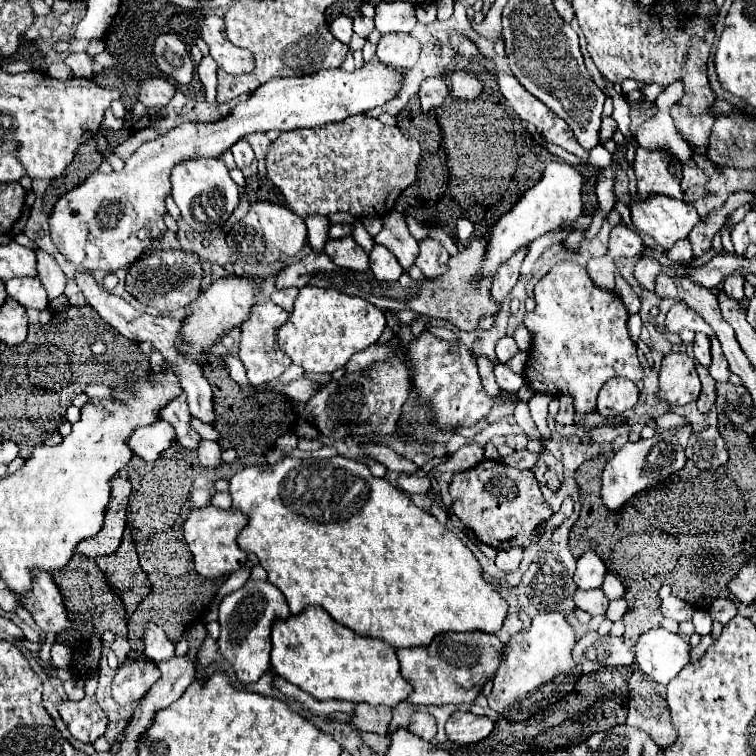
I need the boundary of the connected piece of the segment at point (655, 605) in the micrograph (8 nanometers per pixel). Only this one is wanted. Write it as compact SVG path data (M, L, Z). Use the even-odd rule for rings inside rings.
M630 581L626 583L626 601L630 607L630 613L624 615L626 619L626 631L624 637L630 641L638 641L642 633L660 627L660 591L662 585L642 585L642 581ZM648 615L648 623L638 623L638 621L646 621Z

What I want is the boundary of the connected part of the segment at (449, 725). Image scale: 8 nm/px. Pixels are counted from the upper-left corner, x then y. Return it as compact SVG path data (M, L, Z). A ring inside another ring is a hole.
M458 711L446 721L446 735L458 745L474 745L486 739L494 729L494 721L488 717L476 717L468 711Z

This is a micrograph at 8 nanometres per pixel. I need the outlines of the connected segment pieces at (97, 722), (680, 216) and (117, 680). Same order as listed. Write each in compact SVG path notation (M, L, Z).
M84 695L80 701L62 701L58 713L70 735L80 743L94 743L104 735L108 725L106 713L98 707L94 695Z
M658 193L646 199L630 195L628 209L634 227L652 235L662 249L670 249L678 239L686 239L690 229L700 221L700 215L690 203Z
M124 661L112 681L112 697L118 705L138 703L158 681L160 671L152 661Z

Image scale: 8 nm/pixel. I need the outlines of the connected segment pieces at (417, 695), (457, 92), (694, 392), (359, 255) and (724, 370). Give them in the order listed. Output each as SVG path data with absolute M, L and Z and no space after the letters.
M472 631L472 633L446 633L444 635L444 645L440 647L440 655L436 661L432 659L430 653L432 647L406 647L398 651L398 661L400 661L400 673L402 677L414 687L414 693L408 697L412 705L446 705L446 703L474 703L474 699L482 693L482 687L488 679L494 677L500 659L502 659L502 641L496 635Z
M456 71L450 75L450 95L454 99L476 99L480 95L482 83L466 73L466 71Z
M668 353L660 365L660 399L668 405L686 405L698 399L700 379L686 353Z
M340 237L340 239L328 239L324 251L330 255L330 259L336 265L342 265L346 269L368 269L368 255L364 249L354 241L354 237Z
M710 337L712 343L712 365L710 365L710 375L714 377L714 381L728 381L730 377L730 369L728 369L728 361L720 349L720 341L718 337Z

